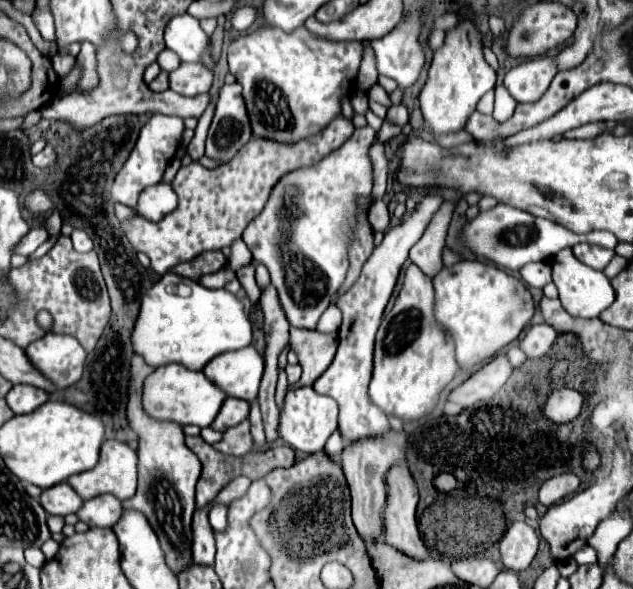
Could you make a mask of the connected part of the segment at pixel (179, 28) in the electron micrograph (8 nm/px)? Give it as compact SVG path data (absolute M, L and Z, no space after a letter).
M191 14L173 16L165 26L165 48L173 50L181 62L201 64L201 56L209 48L209 36Z

